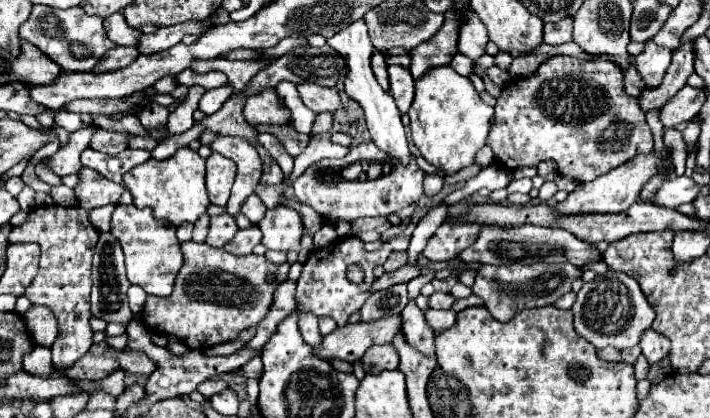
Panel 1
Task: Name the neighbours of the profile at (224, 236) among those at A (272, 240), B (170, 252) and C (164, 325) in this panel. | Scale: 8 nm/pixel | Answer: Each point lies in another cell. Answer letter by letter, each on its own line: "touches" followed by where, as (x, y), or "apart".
A: apart
B: apart
C: touches (212, 246)

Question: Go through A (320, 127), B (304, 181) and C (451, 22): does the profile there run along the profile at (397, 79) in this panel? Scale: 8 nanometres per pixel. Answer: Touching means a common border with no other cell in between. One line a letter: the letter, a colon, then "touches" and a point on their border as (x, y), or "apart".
A: apart
B: apart
C: touches (411, 73)

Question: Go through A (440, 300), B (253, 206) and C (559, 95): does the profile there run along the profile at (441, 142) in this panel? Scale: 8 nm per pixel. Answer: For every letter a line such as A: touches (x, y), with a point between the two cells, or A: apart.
A: apart
B: apart
C: touches (487, 135)

